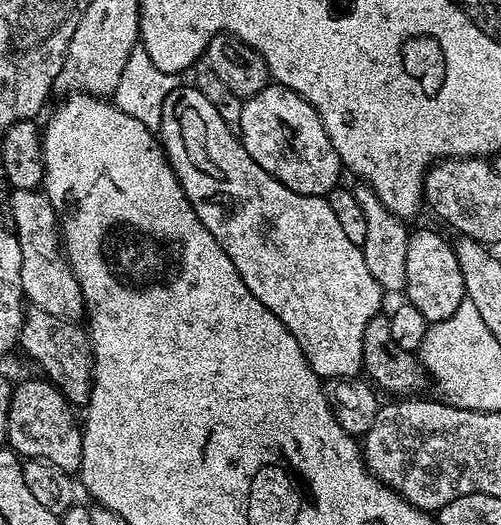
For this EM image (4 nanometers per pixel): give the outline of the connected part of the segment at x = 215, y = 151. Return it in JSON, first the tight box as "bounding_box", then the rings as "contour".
{"bounding_box":[158,85,386,381],"contour":[[[177,85],[170,93],[170,97],[166,97],[166,101],[162,104],[162,121],[158,138],[160,146],[164,148],[164,156],[168,158],[172,172],[178,177],[198,221],[202,221],[202,225],[206,225],[206,229],[218,241],[218,245],[222,245],[226,257],[230,257],[230,261],[234,261],[234,269],[238,269],[246,289],[250,289],[250,293],[254,293],[254,297],[258,297],[258,301],[262,301],[262,305],[266,305],[266,309],[270,309],[270,313],[274,313],[274,317],[278,317],[278,321],[282,321],[282,325],[286,325],[286,329],[290,329],[290,333],[298,341],[310,369],[314,369],[314,373],[324,381],[329,381],[328,379],[347,381],[359,376],[364,366],[362,339],[366,337],[366,325],[370,325],[370,321],[375,315],[381,314],[380,302],[386,299],[386,295],[380,290],[378,281],[374,281],[370,269],[366,269],[366,257],[362,248],[354,245],[354,241],[349,241],[346,232],[340,228],[338,220],[334,218],[334,209],[330,209],[327,198],[318,195],[299,195],[297,191],[292,191],[282,181],[278,181],[270,173],[266,173],[266,169],[262,169],[262,165],[258,165],[254,161],[254,157],[250,157],[250,153],[246,153],[244,144],[228,128],[226,121],[222,121],[222,117],[218,117],[218,109],[214,109],[214,105],[210,105],[210,101],[206,101],[206,97],[202,97],[202,93],[195,85],[188,85],[188,87]]]}

